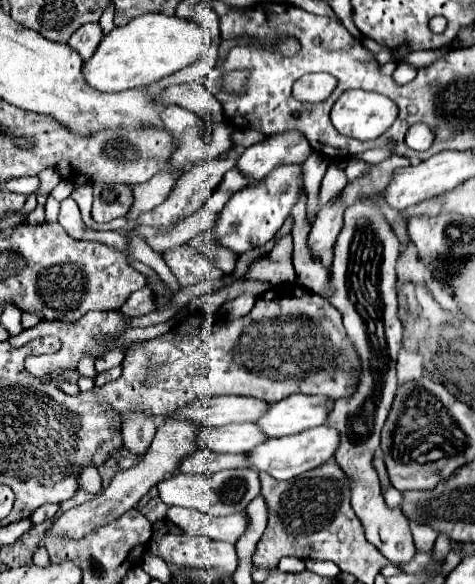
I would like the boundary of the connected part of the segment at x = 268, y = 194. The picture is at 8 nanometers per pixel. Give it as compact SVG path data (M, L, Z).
M283 165L279 169L273 169L273 173L269 173L269 177L265 177L261 185L247 185L229 199L213 227L215 239L237 255L255 247L263 247L289 217L293 205L301 197L301 189L303 165Z

